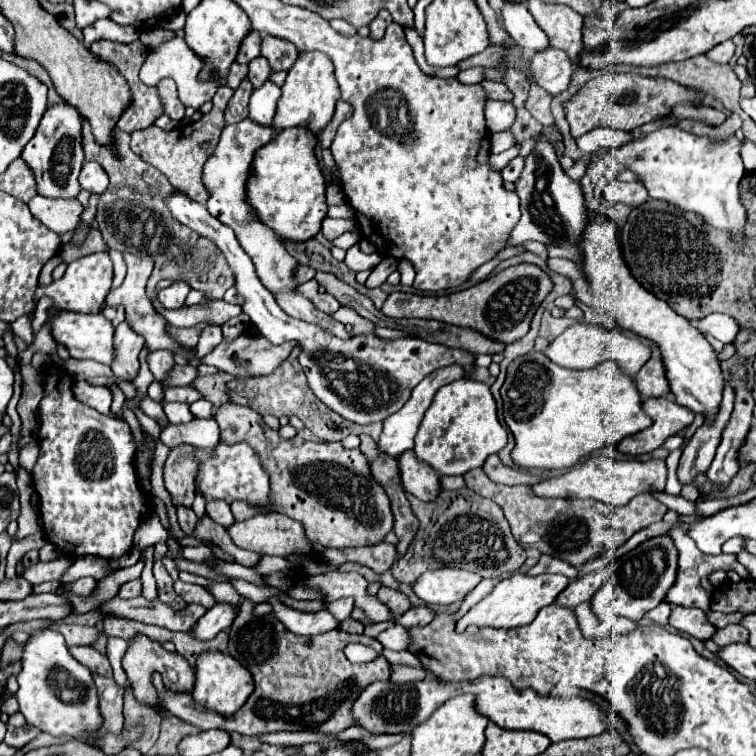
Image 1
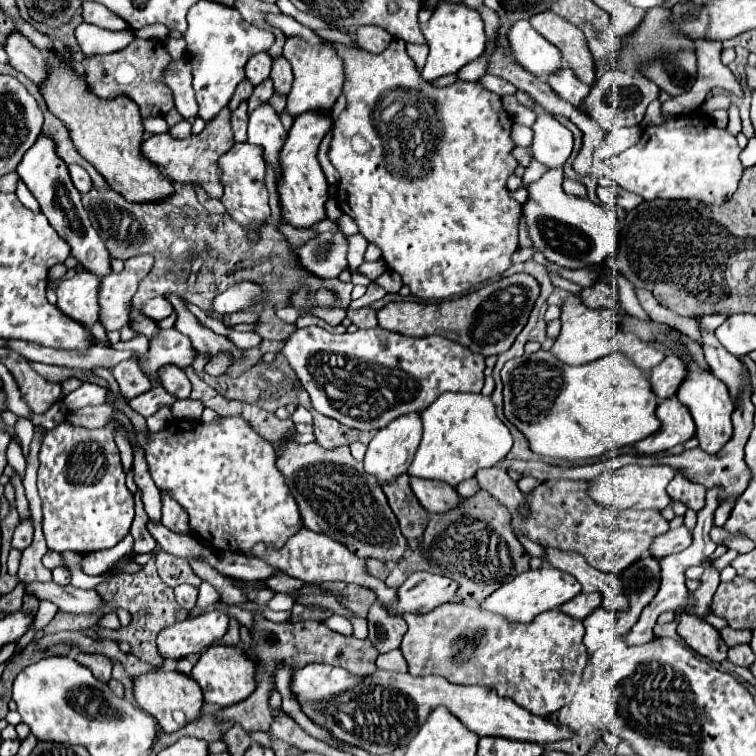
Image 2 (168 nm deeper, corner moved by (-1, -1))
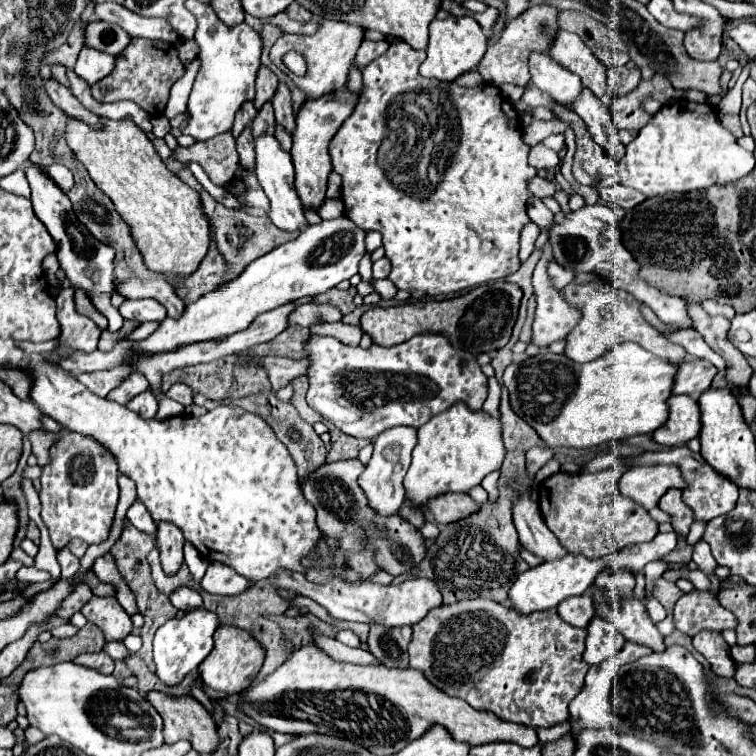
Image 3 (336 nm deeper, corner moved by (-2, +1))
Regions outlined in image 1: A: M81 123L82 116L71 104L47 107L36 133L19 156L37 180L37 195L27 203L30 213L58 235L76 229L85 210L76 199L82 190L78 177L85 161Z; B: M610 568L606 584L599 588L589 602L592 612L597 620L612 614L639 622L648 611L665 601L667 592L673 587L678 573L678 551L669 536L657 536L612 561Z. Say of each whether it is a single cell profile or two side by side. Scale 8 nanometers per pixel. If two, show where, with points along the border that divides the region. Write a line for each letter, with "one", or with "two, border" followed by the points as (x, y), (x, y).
A: two, border (37, 195), (56, 198), (75, 199)
B: one

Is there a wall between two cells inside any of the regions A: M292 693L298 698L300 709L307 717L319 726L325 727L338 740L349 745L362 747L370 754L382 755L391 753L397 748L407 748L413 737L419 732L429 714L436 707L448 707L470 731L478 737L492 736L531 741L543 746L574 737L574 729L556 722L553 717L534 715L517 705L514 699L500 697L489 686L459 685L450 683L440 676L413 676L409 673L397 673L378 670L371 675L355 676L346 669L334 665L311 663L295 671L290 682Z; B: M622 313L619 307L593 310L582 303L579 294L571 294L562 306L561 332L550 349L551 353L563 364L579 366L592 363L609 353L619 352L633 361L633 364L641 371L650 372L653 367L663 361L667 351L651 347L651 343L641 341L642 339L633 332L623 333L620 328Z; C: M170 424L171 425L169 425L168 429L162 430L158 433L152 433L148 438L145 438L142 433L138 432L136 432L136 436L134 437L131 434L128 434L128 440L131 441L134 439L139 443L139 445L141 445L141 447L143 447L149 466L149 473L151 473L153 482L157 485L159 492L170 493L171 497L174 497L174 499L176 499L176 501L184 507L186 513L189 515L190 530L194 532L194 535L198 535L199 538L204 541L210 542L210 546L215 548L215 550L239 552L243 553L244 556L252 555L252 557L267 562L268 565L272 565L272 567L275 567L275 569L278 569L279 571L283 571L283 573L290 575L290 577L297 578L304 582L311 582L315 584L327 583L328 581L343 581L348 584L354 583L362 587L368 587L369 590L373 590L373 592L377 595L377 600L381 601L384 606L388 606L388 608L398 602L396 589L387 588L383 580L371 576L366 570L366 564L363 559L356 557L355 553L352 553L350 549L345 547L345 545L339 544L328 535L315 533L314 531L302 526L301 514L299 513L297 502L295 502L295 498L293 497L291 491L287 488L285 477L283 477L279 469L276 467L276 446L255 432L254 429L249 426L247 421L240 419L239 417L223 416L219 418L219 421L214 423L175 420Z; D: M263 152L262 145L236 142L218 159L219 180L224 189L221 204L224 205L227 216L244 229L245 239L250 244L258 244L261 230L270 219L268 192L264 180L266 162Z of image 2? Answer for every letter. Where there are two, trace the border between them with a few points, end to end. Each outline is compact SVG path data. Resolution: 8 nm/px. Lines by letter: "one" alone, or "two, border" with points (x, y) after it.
A: one
B: one
C: two, border (301, 525), (279, 546), (268, 545), (261, 541), (257, 542), (251, 548), (251, 554)
D: one

